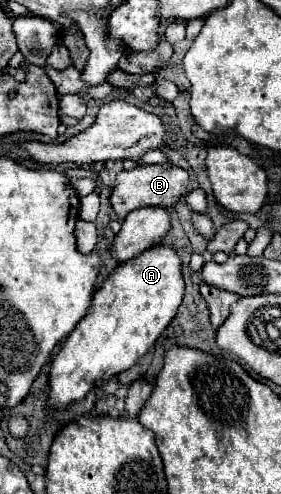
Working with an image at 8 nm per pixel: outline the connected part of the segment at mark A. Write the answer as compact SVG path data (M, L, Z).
M152 246L136 258L122 262L94 292L90 312L76 324L56 354L48 378L48 402L64 408L82 400L90 388L132 368L156 342L162 330L176 316L184 298L182 258L170 246Z

